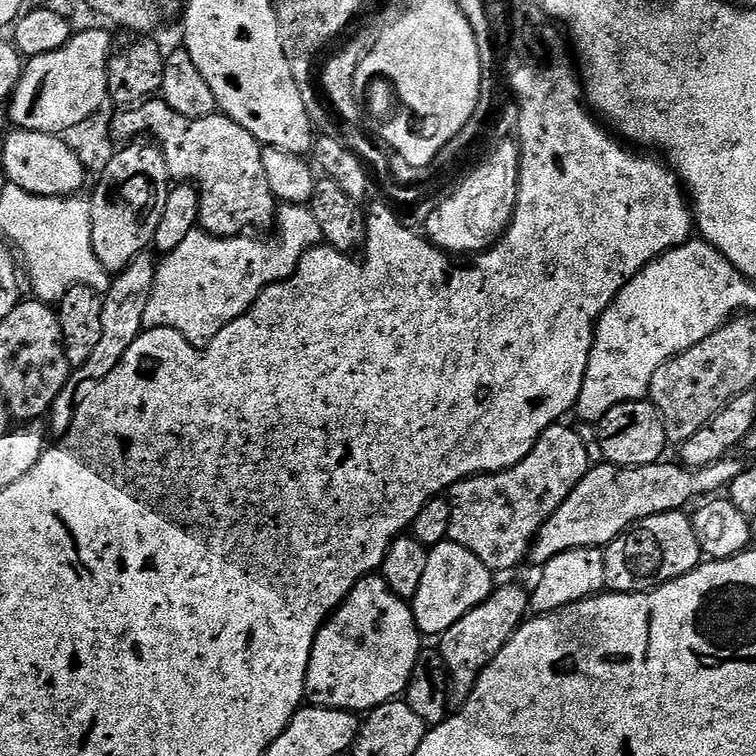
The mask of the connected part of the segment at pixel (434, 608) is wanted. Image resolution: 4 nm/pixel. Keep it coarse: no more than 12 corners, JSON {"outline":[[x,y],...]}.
{"outline":[[466,546],[428,549],[411,600],[425,637],[443,634],[494,587]]}

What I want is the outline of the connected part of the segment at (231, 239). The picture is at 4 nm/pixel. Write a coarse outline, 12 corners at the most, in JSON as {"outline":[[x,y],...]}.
{"outline":[[281,203],[276,244],[186,234],[157,265],[147,327],[208,347],[324,239]]}

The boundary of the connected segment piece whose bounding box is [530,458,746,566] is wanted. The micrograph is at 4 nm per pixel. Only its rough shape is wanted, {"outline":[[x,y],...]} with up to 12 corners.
{"outline":[[725,458],[589,467],[540,527],[543,566],[687,509],[746,467]]}

